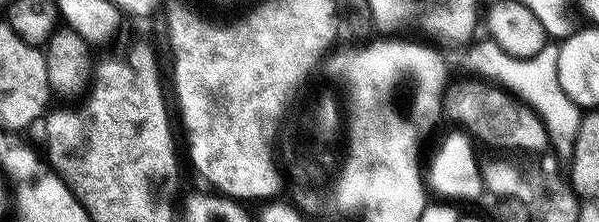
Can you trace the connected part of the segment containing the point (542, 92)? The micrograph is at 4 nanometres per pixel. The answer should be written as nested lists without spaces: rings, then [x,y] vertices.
[[[489,37],[481,39],[472,42],[466,48],[468,51],[463,63],[472,71],[471,75],[498,85],[520,103],[530,106],[544,123],[550,146],[552,148],[555,146],[565,157],[570,156],[577,141],[581,108],[568,97],[565,89],[561,89],[561,81],[557,77],[558,46],[543,47],[541,53],[537,53],[531,59],[515,59],[509,53],[502,51]]]

